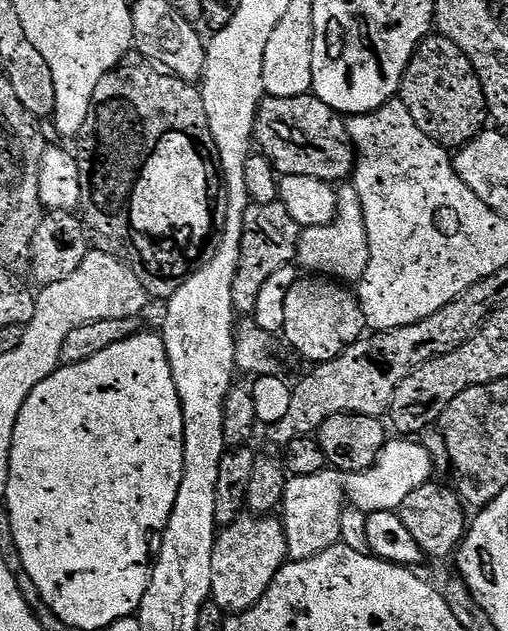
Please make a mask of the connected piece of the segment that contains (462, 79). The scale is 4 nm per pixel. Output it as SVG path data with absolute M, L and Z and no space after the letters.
M428 34L419 43L403 74L398 98L417 121L417 129L448 149L458 149L475 139L489 123L489 112L481 81L465 53L443 35Z

